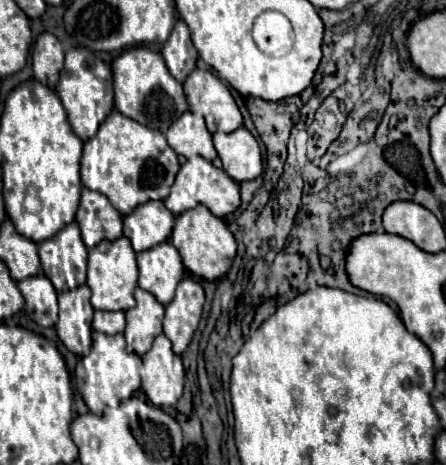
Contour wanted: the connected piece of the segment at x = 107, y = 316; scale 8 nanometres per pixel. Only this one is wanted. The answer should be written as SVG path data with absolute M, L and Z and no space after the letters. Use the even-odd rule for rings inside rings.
M94 311L92 327L94 327L96 331L106 333L106 335L122 333L124 327L126 327L124 311Z

